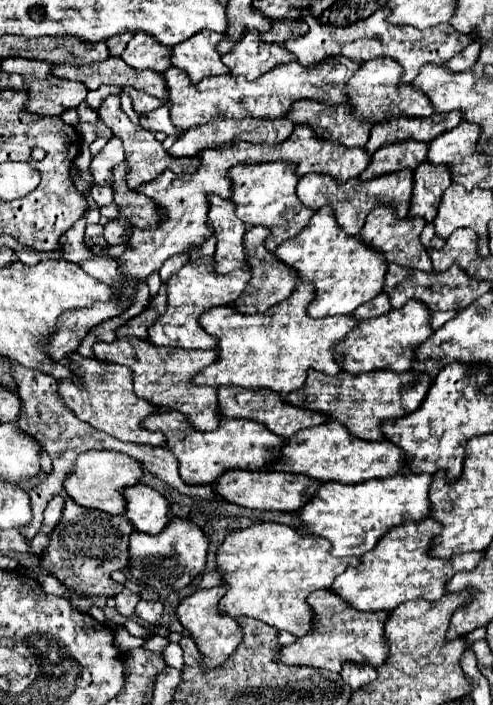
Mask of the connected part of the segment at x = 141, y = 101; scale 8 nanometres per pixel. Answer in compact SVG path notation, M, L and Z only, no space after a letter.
M131 88L127 90L129 96L133 98L133 108L137 114L145 114L145 112L151 112L155 108L159 108L163 102L157 100L155 96L149 96L149 94L131 94Z

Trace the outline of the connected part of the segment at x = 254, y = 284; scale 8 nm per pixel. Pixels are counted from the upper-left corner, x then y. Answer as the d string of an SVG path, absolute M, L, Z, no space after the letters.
M253 226L245 234L245 250L249 256L249 270L251 270L253 278L249 280L249 288L245 288L243 294L239 296L239 300L233 302L233 306L245 314L265 312L269 306L283 302L285 298L289 298L293 294L295 286L299 284L299 278L295 278L295 274L291 274L291 270L287 270L287 266L283 266L283 262L279 262L275 258L275 254L265 248L267 234L269 234L269 230L263 226Z

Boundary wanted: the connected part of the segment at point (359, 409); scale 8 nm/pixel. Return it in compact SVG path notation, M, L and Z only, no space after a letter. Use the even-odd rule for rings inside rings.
M309 370L307 382L303 388L283 396L287 402L299 406L299 408L309 408L309 410L319 410L357 436L357 438L367 438L367 440L385 440L385 434L381 432L381 424L387 420L397 420L403 418L411 412L415 412L421 402L425 400L431 378L425 374L415 374L415 372L403 372L395 374L389 370L377 370L377 372L365 372L365 374L351 374L351 372L341 372L337 376L327 376L317 370ZM407 384L413 384L407 388Z

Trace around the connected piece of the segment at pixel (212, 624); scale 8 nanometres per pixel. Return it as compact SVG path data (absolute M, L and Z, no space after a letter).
M219 584L219 586L207 588L207 590L197 590L195 594L181 600L177 606L177 618L193 634L199 652L205 656L207 668L215 668L221 662L225 662L227 656L231 656L235 652L235 648L239 646L239 642L243 640L243 630L239 630L237 618L231 618L231 616L219 612L219 602L225 596L225 592L227 592L227 584Z

